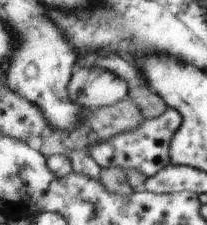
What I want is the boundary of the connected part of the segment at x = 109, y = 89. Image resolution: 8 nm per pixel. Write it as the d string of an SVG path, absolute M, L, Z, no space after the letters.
M78 68L69 84L69 95L86 110L109 107L129 96L129 82L111 70Z

